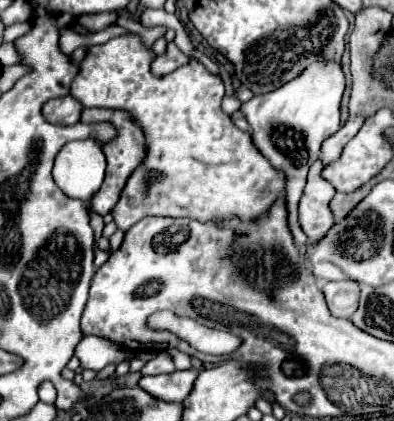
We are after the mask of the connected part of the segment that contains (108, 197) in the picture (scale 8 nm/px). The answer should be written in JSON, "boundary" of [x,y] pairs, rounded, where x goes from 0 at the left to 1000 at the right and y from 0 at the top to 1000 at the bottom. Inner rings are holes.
{"boundary":[[[211,259],[206,268],[206,287],[211,292],[246,292],[246,287],[277,287],[297,302],[302,321],[292,335],[261,344],[261,363],[272,373],[272,411],[266,411],[266,430],[256,439],[256,454],[246,454],[246,463],[236,463],[231,473],[231,492],[241,506],[266,511],[287,496],[287,487],[302,477],[302,463],[327,425],[327,416],[368,382],[373,368],[373,349],[368,349],[368,316],[358,311],[358,302],[348,292],[338,292],[338,278],[322,273],[322,264],[297,264],[297,259]]]}

